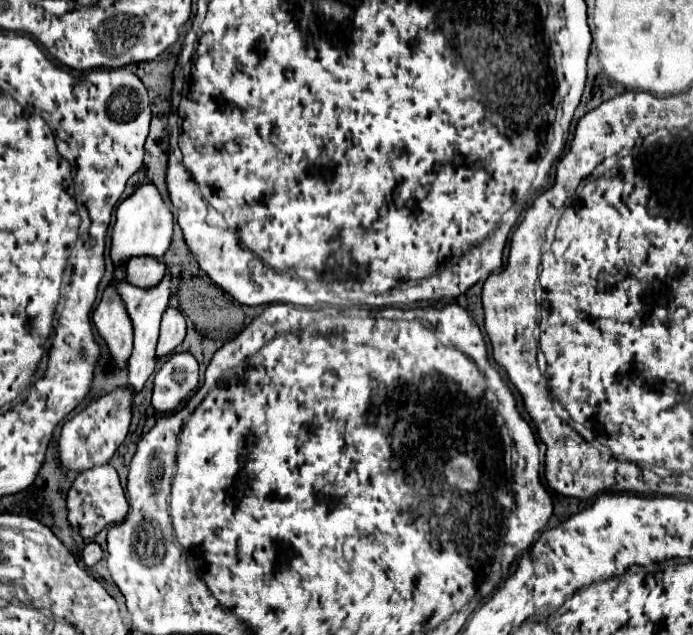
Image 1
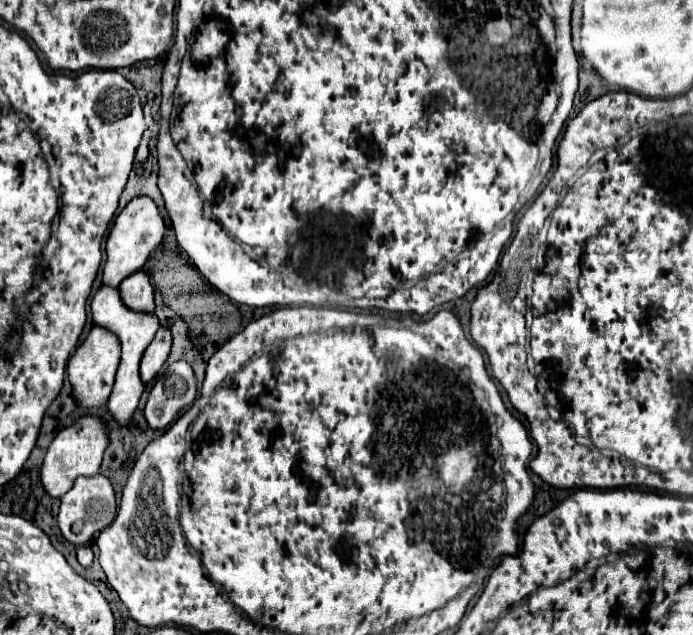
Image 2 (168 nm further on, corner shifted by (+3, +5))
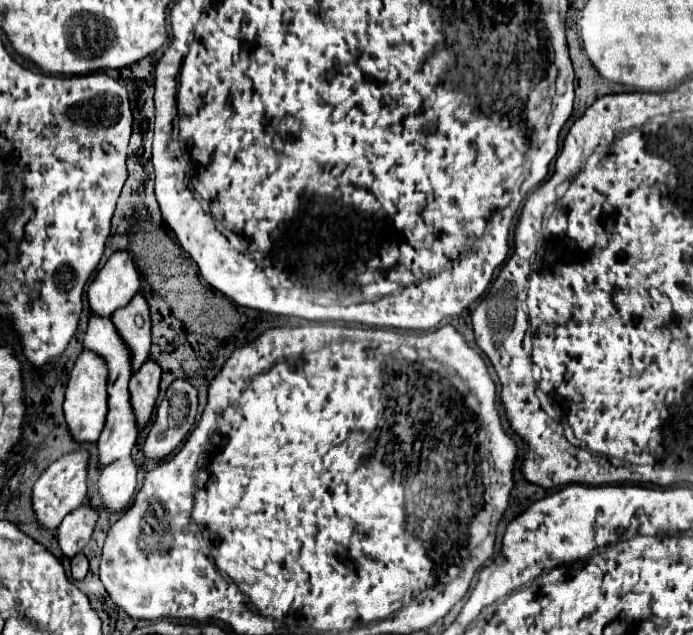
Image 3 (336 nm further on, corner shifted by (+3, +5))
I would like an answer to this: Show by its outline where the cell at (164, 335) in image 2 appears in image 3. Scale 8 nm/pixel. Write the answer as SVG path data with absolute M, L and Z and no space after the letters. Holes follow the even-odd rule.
M151 360L145 366L141 366L141 372L131 376L129 394L139 432L147 426L155 410L155 400L159 396L159 378L161 378L161 368Z

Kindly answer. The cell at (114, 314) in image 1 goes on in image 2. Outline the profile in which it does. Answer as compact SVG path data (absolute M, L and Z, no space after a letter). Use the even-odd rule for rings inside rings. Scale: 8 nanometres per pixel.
M93 326L93 330L87 334L83 344L77 348L73 358L69 360L69 368L67 368L71 386L73 386L73 398L77 400L77 404L81 408L91 410L91 408L97 408L107 402L107 398L113 390L113 384L115 384L115 372L119 368L119 362L121 362L119 340L113 334L109 334L107 328Z

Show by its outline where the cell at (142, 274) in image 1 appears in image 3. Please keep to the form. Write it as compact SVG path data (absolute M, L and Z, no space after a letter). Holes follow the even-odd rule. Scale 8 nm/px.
M137 294L125 308L117 310L111 320L131 352L131 370L137 372L147 362L151 348L151 318L147 300Z

